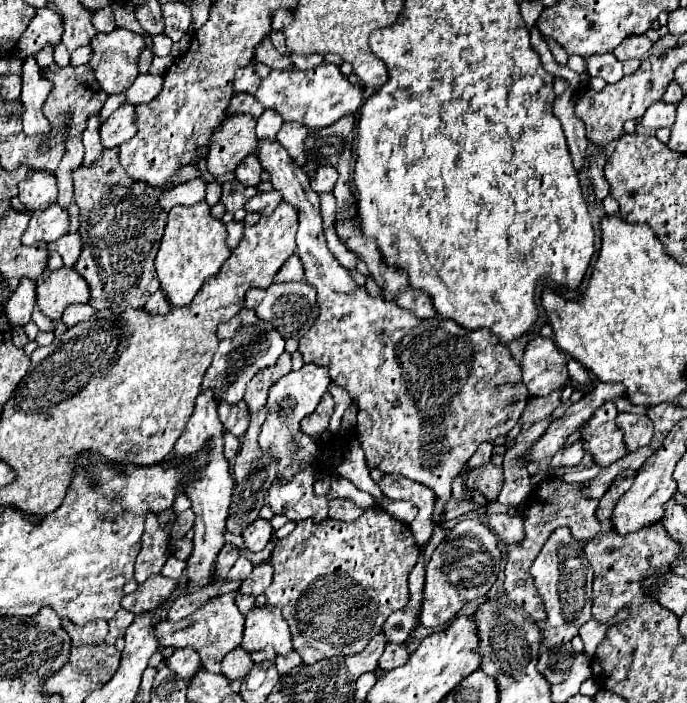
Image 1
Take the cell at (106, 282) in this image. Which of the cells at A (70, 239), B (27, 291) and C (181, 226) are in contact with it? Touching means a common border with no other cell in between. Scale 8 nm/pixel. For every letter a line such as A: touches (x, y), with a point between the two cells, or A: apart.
A: touches (81, 248)
B: apart
C: touches (156, 252)

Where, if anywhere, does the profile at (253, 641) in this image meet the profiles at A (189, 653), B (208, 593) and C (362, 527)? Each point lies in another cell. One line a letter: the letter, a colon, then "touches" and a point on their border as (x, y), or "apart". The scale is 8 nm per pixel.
A: apart
B: apart
C: touches (286, 623)

